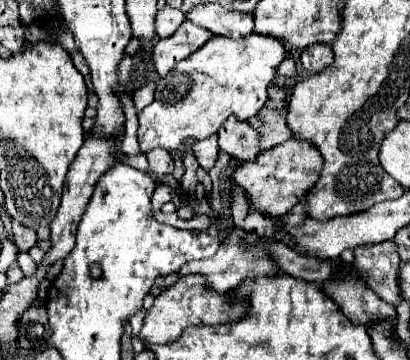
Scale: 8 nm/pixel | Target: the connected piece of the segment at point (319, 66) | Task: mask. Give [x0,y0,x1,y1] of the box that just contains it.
[300,45,334,73]

